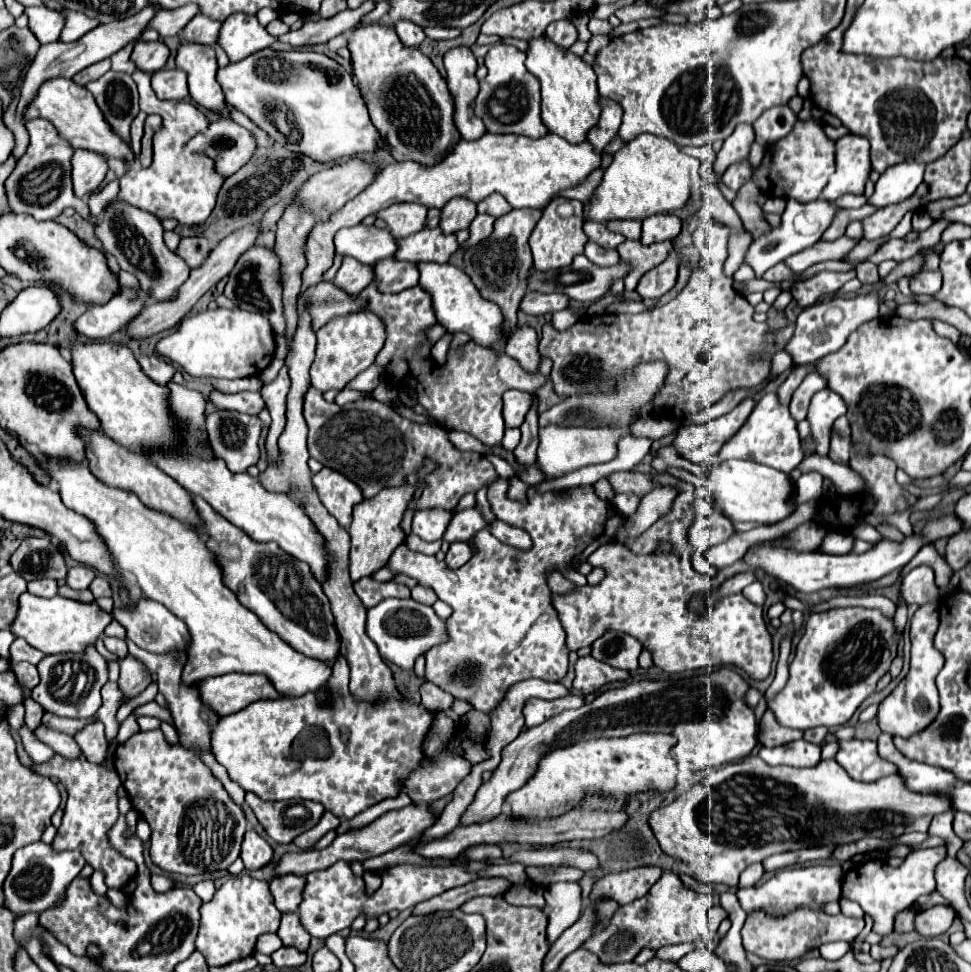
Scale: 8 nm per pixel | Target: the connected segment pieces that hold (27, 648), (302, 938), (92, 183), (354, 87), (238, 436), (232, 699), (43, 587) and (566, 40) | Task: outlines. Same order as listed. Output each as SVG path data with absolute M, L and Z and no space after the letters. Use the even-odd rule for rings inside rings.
M16 638L10 646L10 664L16 664L16 662L30 662L30 664L38 664L42 660L42 652L34 646L30 646L24 638Z
M294 912L282 914L282 922L280 922L280 928L278 928L276 934L280 936L280 940L282 940L284 946L294 946L300 952L306 952L308 950L310 936L304 930L304 926L300 924L298 914L294 914Z
M76 150L72 156L72 184L74 184L74 194L78 198L84 198L86 194L94 192L104 176L106 176L108 164L104 156L96 152L82 152Z
M264 48L236 64L228 64L226 68L220 68L216 78L224 90L228 104L244 112L258 128L268 132L278 144L282 144L284 148L292 152L310 156L316 162L332 162L338 158L356 158L362 154L376 154L380 148L378 146L380 132L370 122L360 86L352 80L352 74L348 74L336 60L324 54L298 52L298 50L274 52L270 48ZM278 62L288 62L292 66L292 74L286 80L278 78Z
M216 410L206 416L206 432L210 436L210 444L218 458L222 458L232 472L246 472L248 466L256 464L260 458L258 438L260 438L262 422L258 416L240 414L234 410Z
M224 674L212 680L200 680L194 686L218 716L238 712L256 700L280 696L260 674Z
M38 578L28 582L28 592L40 598L52 598L56 596L56 580L52 578Z
M558 20L546 28L546 36L562 48L570 48L578 40L578 30L570 20Z

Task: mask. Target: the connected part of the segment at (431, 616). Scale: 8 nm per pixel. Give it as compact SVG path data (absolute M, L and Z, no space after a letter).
M386 598L378 606L368 610L368 624L366 634L376 642L380 656L402 670L412 670L418 656L426 654L436 644L448 640L446 620L440 618L432 606L418 604L414 600L400 600L400 598Z

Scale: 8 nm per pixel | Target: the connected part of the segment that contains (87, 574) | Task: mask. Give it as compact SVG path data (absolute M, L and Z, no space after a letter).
M74 566L74 568L68 570L66 584L74 590L84 590L84 588L90 586L94 576L96 576L96 572L92 572L90 566Z

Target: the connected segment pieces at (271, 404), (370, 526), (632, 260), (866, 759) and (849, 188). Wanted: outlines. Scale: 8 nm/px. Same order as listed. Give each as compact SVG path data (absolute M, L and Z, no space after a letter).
M282 366L278 372L278 378L266 386L262 386L260 394L266 402L266 408L272 416L272 424L266 434L266 462L268 466L276 464L276 456L280 456L280 448L276 448L278 438L284 430L286 424L286 396L290 390L290 378L288 378L288 368Z
M402 484L396 488L382 488L372 498L364 498L360 504L354 508L354 518L348 528L350 538L352 538L352 548L350 548L350 578L358 580L362 576L370 576L372 572L380 570L394 548L404 542L406 534L402 530L402 518L406 514L406 508L416 492L416 486L412 484Z
M626 240L616 250L620 254L620 260L626 264L632 264L632 272L628 272L628 278L624 278L624 286L628 292L632 292L642 278L644 272L648 272L654 264L660 264L672 248L672 242L660 242L642 246L638 240Z
M840 740L836 760L854 780L862 782L872 782L896 772L894 764L888 764L878 756L876 742L872 740Z
M846 134L836 140L836 172L830 176L828 184L824 186L822 198L824 200L838 200L844 194L864 194L864 184L870 174L870 144L862 136Z

